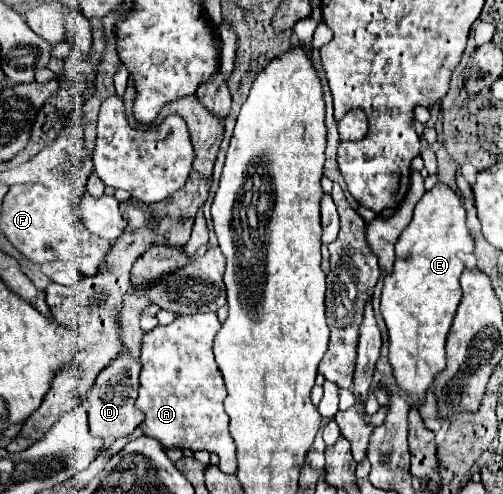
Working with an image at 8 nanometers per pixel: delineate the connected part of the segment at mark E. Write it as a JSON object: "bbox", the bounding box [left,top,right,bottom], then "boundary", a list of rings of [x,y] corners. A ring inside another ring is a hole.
{"bbox":[381,182,475,408],"boundary":[[[437,182],[413,210],[411,224],[395,244],[395,268],[385,278],[381,314],[389,334],[389,362],[397,386],[407,392],[409,408],[419,408],[435,376],[445,368],[445,338],[461,302],[459,276],[463,254],[473,252],[475,242],[465,224],[465,206],[447,186]]]}

